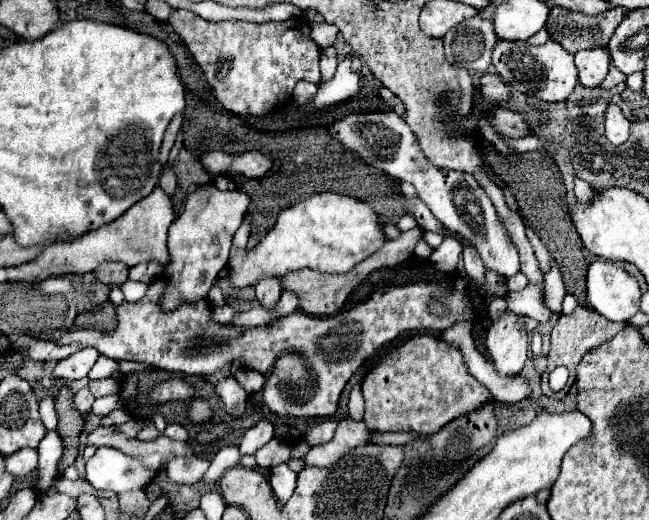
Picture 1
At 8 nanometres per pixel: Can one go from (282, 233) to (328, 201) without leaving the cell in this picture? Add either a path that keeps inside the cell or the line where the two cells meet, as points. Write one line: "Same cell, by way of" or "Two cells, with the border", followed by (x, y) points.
Same cell, by way of (322, 223)

